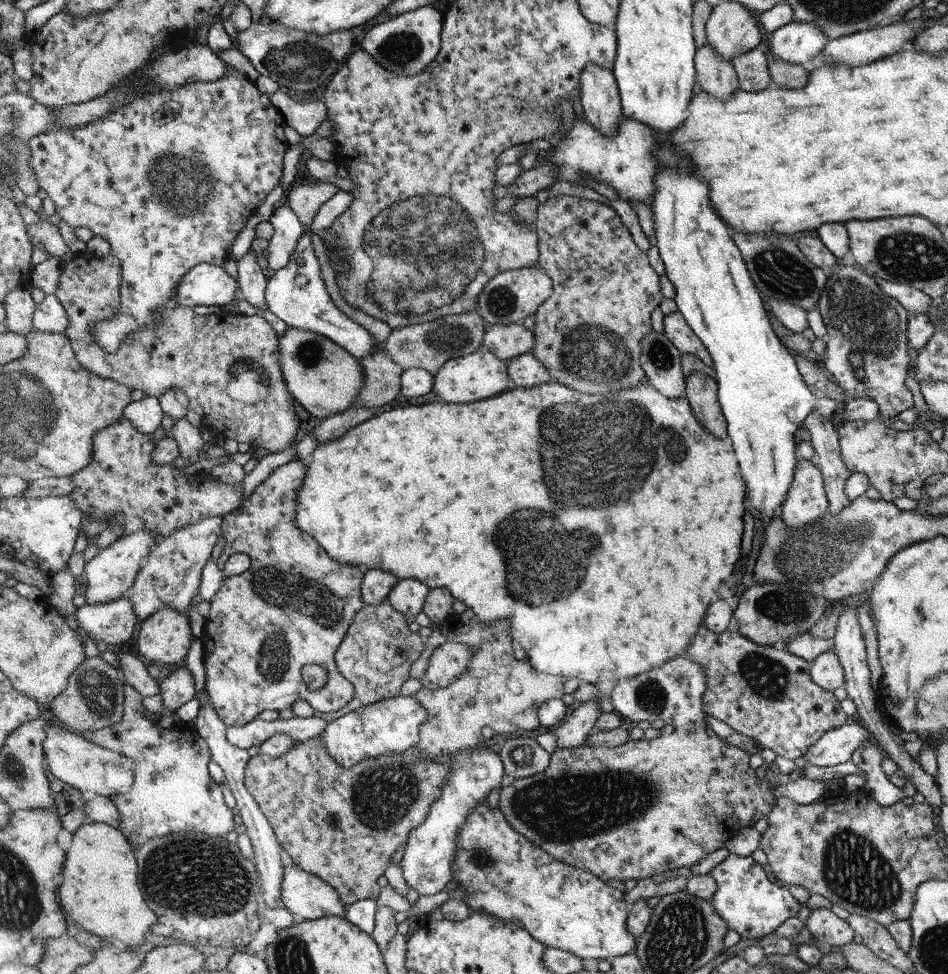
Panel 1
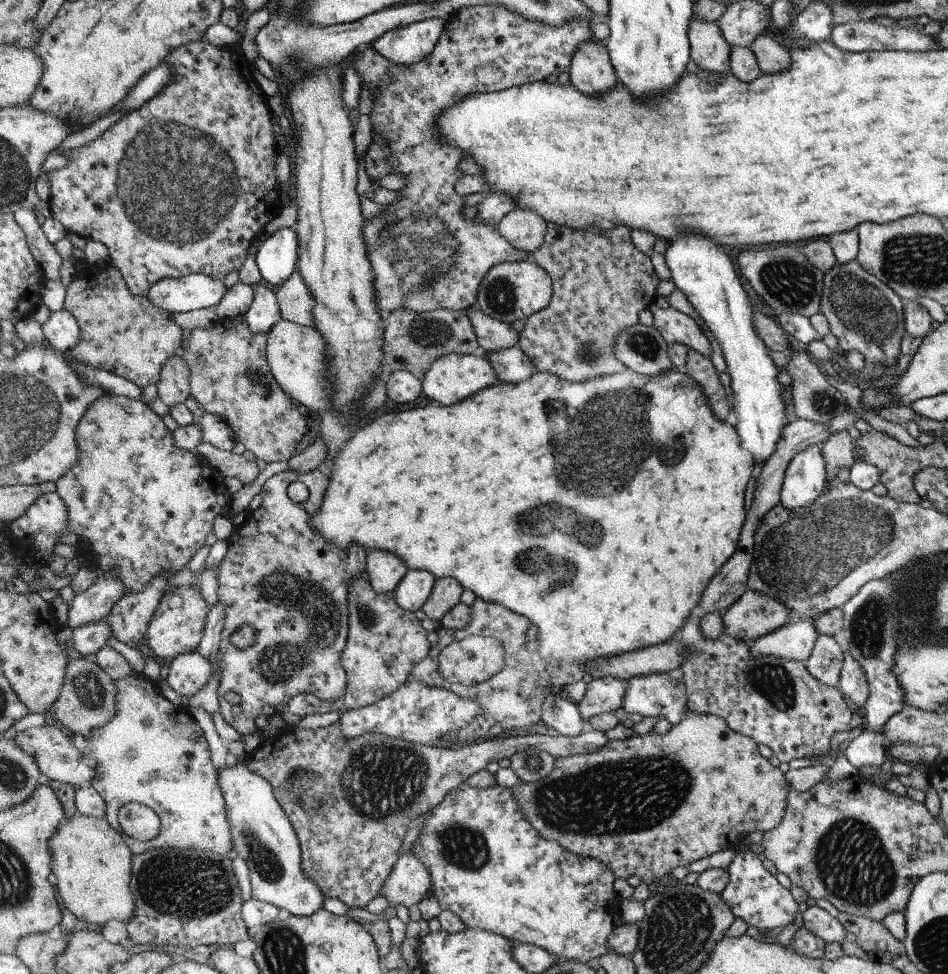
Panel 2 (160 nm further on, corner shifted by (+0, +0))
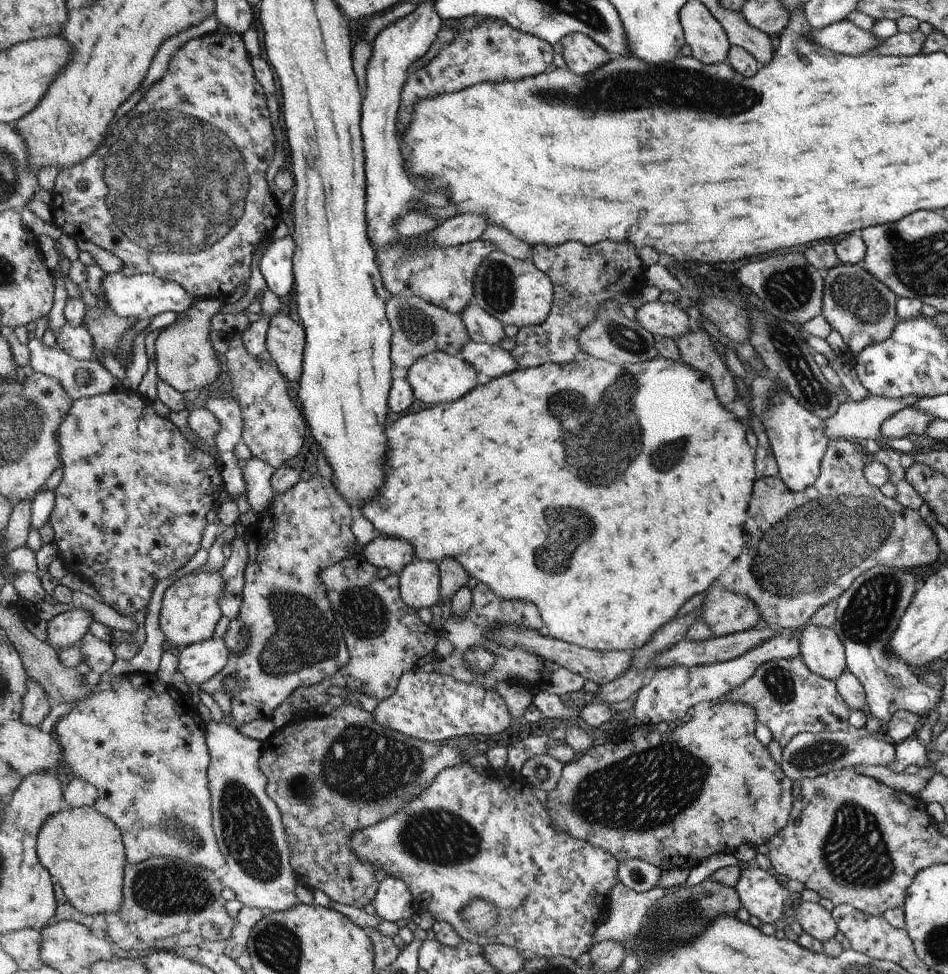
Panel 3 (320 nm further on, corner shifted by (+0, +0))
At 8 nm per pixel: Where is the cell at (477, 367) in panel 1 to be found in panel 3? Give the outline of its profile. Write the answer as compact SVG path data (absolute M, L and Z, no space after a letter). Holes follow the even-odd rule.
M435 351L420 357L407 368L406 380L410 384L415 399L428 404L439 405L443 402L452 402L462 398L466 392L476 386L475 367L466 362L460 355L451 355L444 351Z

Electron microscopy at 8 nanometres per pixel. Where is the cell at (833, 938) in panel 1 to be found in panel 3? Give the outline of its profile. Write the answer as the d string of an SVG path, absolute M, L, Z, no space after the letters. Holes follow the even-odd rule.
M801 901L796 906L794 920L800 924L804 933L808 933L820 942L830 941L838 932L831 912L820 903Z

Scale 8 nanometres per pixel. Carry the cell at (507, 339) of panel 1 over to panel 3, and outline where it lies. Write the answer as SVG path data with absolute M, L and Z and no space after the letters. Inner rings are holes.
M474 301L464 308L462 319L467 327L470 340L474 342L498 345L500 340L506 337L504 324Z

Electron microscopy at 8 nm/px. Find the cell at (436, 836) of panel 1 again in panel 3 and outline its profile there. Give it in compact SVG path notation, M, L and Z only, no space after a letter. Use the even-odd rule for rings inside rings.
M387 876L380 883L379 892L371 903L382 921L396 922L402 918L411 918L414 913L413 896L409 886L404 880L394 877Z

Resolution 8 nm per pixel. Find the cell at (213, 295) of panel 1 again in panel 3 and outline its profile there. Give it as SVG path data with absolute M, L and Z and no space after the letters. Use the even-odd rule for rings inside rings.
M122 272L106 273L101 284L101 293L104 294L108 308L122 318L150 320L157 314L172 311L185 312L190 308L192 296L177 282L165 281L156 275L148 273L127 275Z

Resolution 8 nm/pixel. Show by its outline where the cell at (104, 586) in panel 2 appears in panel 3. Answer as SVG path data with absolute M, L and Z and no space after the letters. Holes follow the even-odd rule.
M84 609L70 610L70 612L60 613L51 620L47 621L46 634L48 643L55 651L60 652L62 649L67 649L72 645L77 645L81 638L89 630L90 623L94 621L90 612Z

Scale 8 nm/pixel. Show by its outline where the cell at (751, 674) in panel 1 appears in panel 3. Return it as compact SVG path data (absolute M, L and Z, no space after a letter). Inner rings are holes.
M800 655L761 664L744 684L725 695L723 700L726 699L753 706L758 724L768 726L782 749L798 733L850 730L850 707L844 702L836 683L813 672Z

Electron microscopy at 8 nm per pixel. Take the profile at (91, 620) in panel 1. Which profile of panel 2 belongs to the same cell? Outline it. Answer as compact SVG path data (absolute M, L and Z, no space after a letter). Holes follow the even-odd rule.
M104 620L74 629L70 639L74 649L82 656L92 659L98 650L107 644L110 636L113 636L113 633L107 620Z

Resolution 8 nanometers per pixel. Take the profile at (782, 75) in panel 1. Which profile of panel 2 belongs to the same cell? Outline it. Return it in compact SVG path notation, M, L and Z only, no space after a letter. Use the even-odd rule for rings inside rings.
M762 33L756 37L750 43L749 49L755 54L761 72L764 74L779 73L790 66L791 54L788 48L766 34Z

